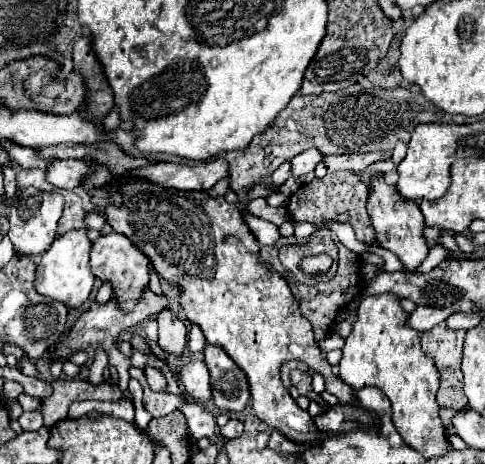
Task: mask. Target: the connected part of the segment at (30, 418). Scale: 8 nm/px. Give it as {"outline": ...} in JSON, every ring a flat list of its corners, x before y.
{"outline":[[23,412,19,416,19,424,23,430,39,430,43,426,41,412]]}

